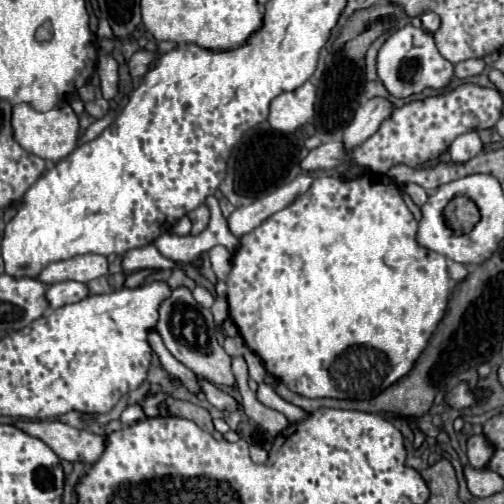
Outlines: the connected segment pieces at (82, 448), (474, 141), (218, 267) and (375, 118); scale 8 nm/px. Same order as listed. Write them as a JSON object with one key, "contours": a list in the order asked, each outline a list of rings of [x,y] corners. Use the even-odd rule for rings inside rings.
{"contours":[[[[120,419],[110,421],[110,423],[106,425],[106,435],[94,435],[94,433],[84,431],[84,429],[74,429],[74,427],[64,425],[64,423],[60,423],[60,421],[18,421],[16,427],[20,427],[22,431],[26,431],[26,433],[32,435],[32,437],[42,439],[60,459],[70,461],[70,463],[82,461],[84,465],[92,465],[92,463],[96,463],[96,461],[100,459],[100,455],[104,453],[104,449],[106,449],[106,445],[104,445],[104,443],[106,443],[106,437],[108,437],[110,433],[122,429],[122,421],[120,421]]],[[[468,131],[460,137],[456,137],[450,145],[450,155],[452,155],[452,161],[468,161],[472,159],[476,153],[482,151],[482,141],[478,137],[478,131]]],[[[216,245],[216,247],[212,247],[210,251],[208,251],[208,255],[210,255],[210,263],[212,263],[212,269],[214,269],[214,273],[218,273],[216,277],[220,279],[220,281],[224,281],[228,275],[228,269],[232,267],[232,255],[230,255],[230,251],[226,249],[226,247],[222,247],[222,245]]],[[[370,99],[366,101],[354,115],[352,123],[344,129],[342,135],[342,143],[346,147],[346,151],[352,151],[354,147],[362,145],[368,137],[372,137],[378,127],[382,125],[382,121],[386,117],[390,117],[392,107],[388,101],[384,99]]]]}

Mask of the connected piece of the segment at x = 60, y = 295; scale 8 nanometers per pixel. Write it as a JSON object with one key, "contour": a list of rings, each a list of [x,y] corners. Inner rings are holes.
{"contour":[[[60,281],[60,283],[50,285],[50,289],[46,293],[46,299],[48,299],[52,309],[58,309],[58,307],[68,305],[68,303],[78,303],[78,301],[82,301],[88,295],[90,295],[90,291],[88,291],[86,283]]]}

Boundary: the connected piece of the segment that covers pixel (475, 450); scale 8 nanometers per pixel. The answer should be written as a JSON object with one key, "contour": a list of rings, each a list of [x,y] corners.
{"contour":[[[474,435],[467,441],[467,458],[469,465],[476,467],[476,469],[482,469],[486,467],[486,463],[490,461],[494,453],[494,445],[488,443],[486,437],[482,435]]]}

